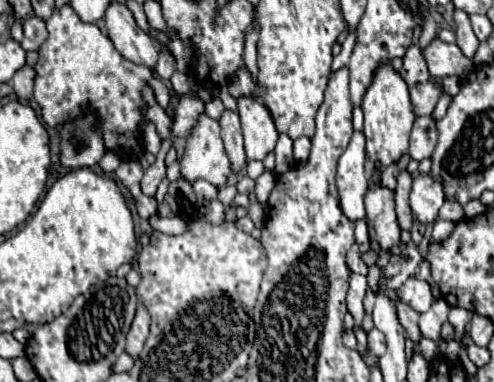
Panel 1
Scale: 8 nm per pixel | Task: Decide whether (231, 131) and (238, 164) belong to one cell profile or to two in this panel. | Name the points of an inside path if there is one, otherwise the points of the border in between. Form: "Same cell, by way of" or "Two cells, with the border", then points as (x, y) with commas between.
Same cell, by way of (229, 138)

